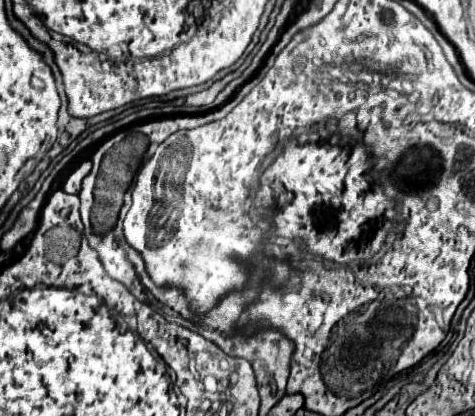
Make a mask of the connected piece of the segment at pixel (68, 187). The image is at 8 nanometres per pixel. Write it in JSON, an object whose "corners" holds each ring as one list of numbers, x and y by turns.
{"corners":[[90,160,82,162,78,168,68,176,68,180,66,180,66,184,64,184,64,190,66,190,68,194,78,194,78,192,82,190,82,180,90,174,90,170,92,170,92,162,90,162]]}

